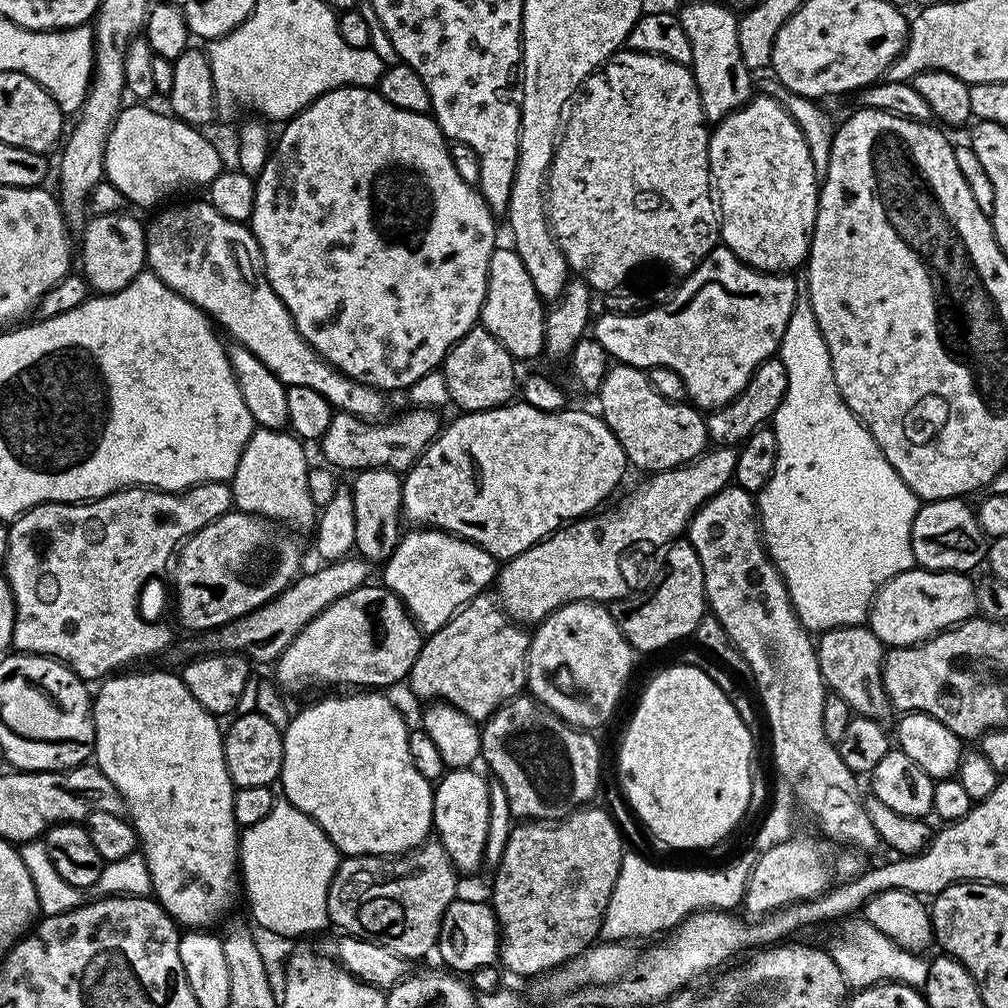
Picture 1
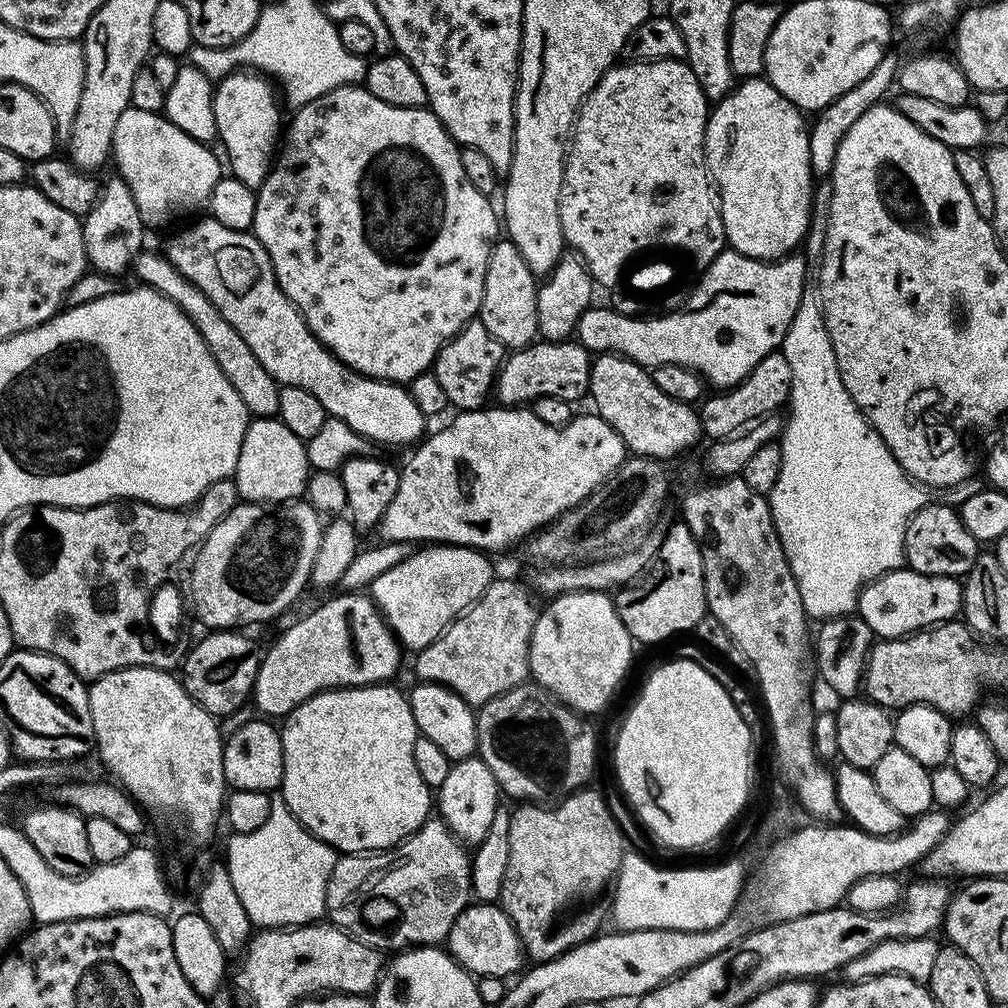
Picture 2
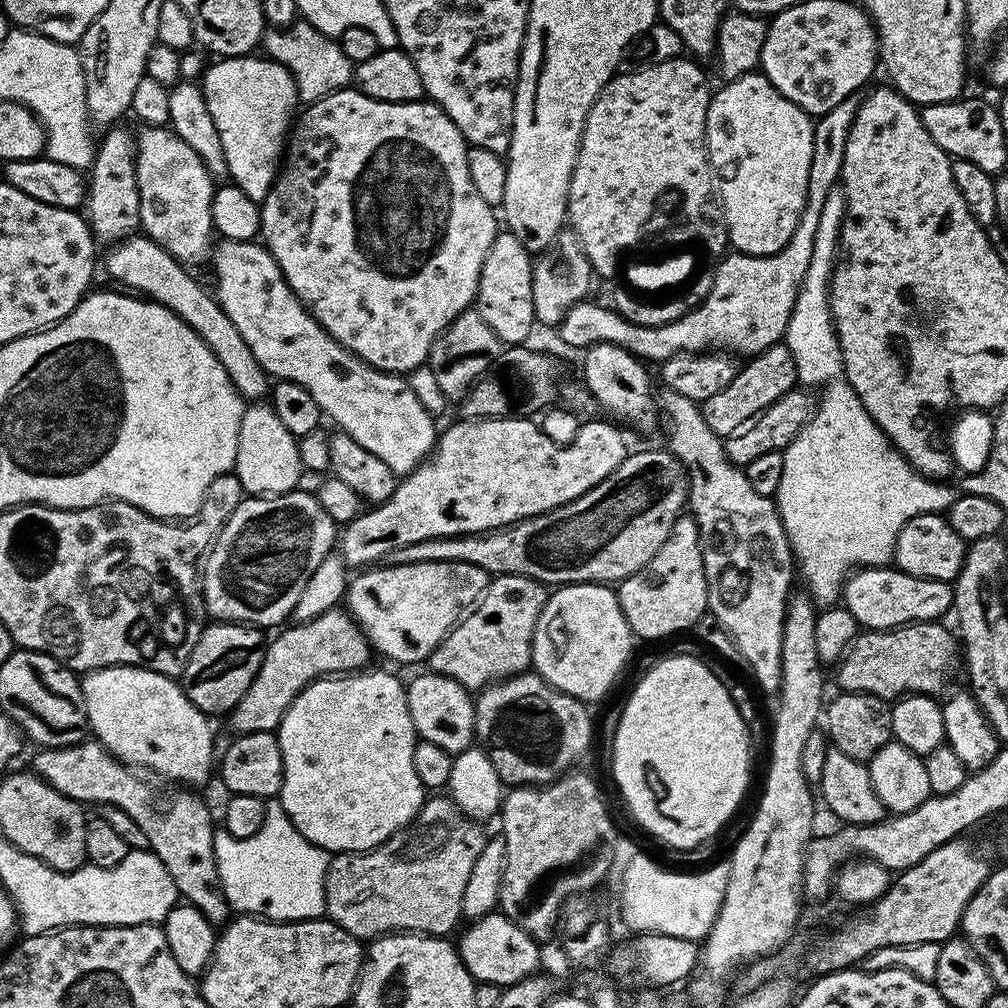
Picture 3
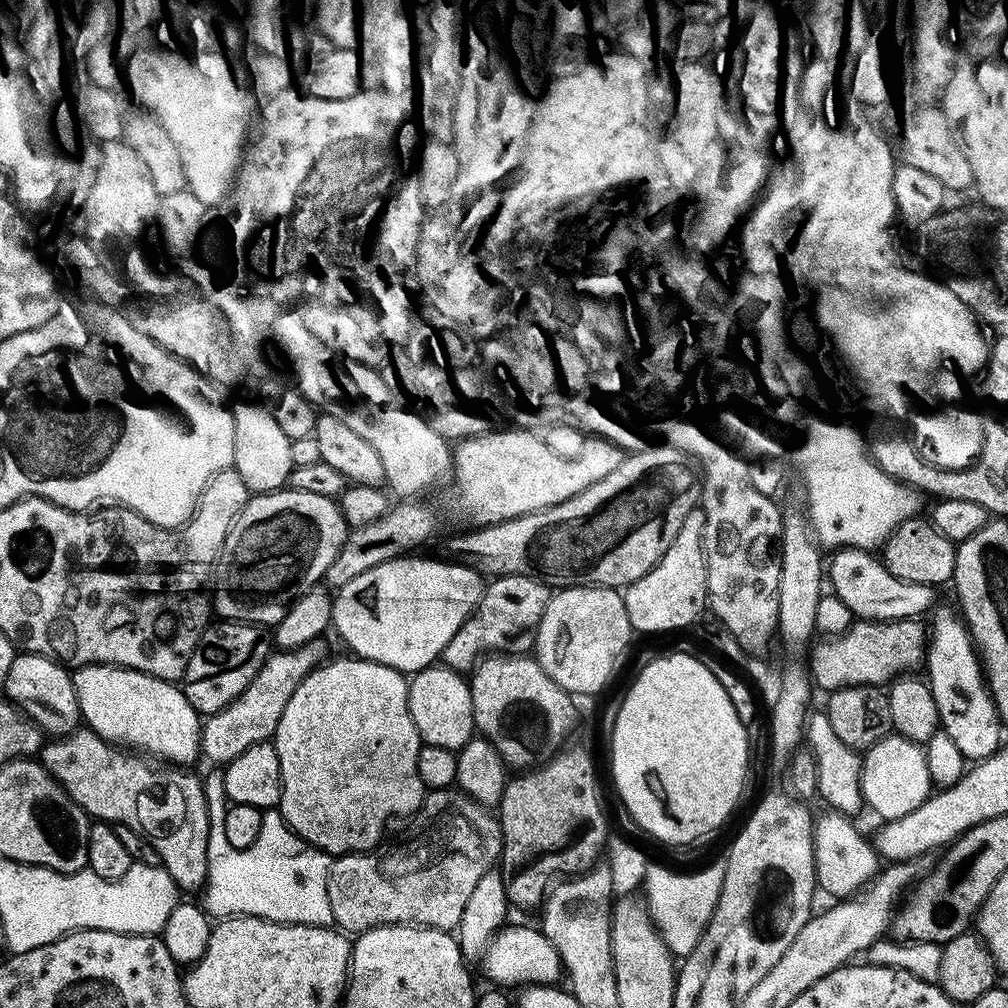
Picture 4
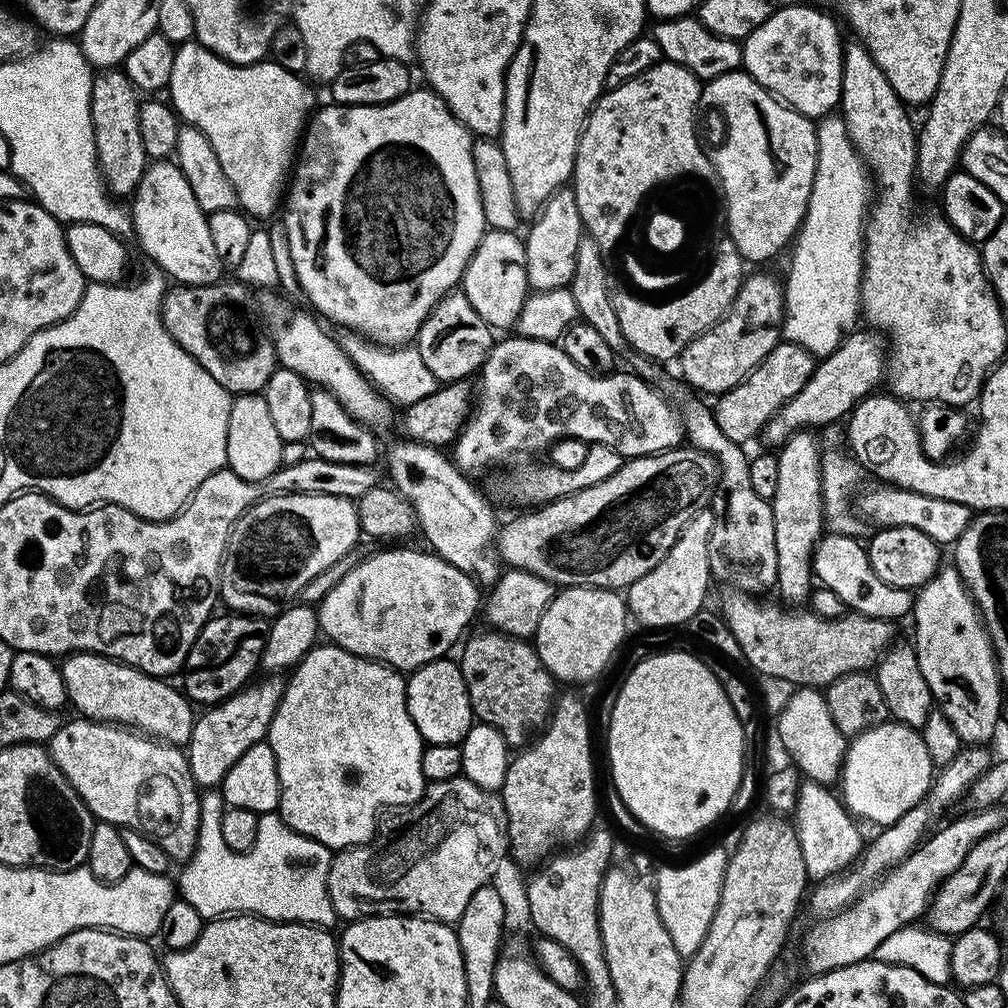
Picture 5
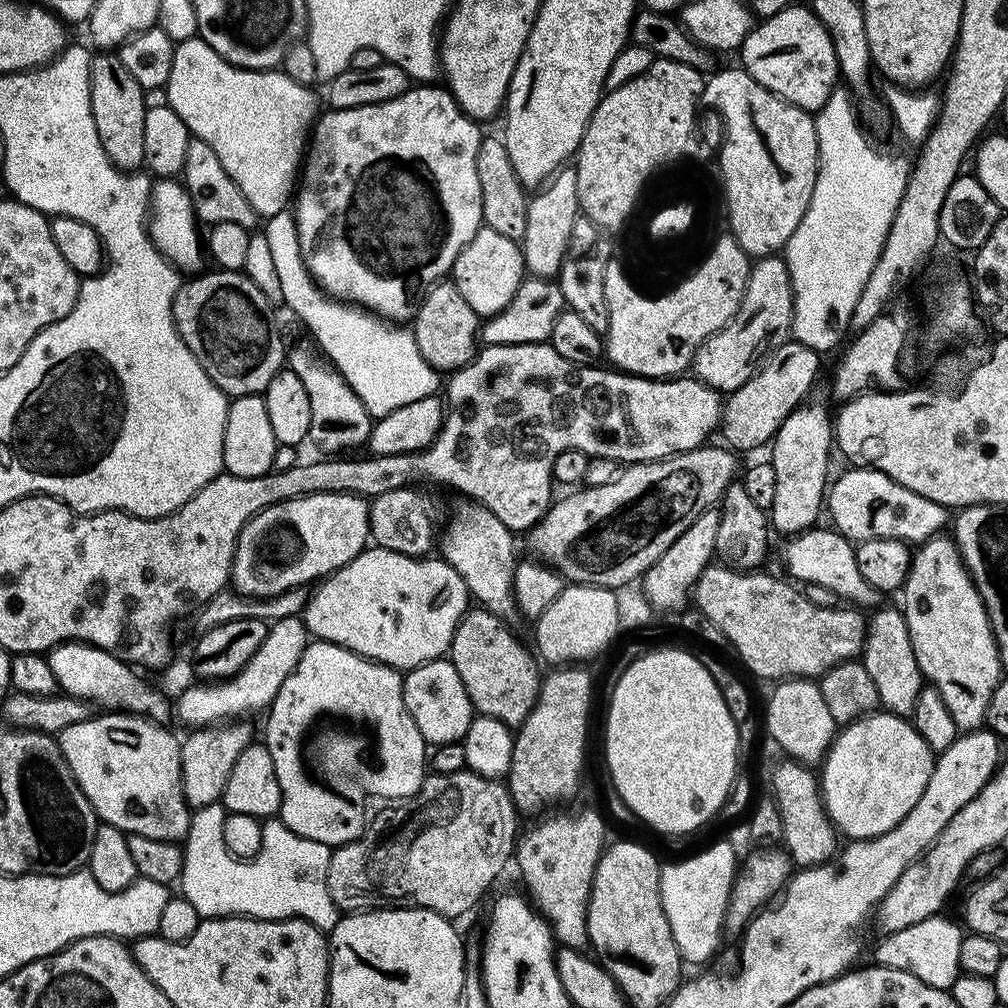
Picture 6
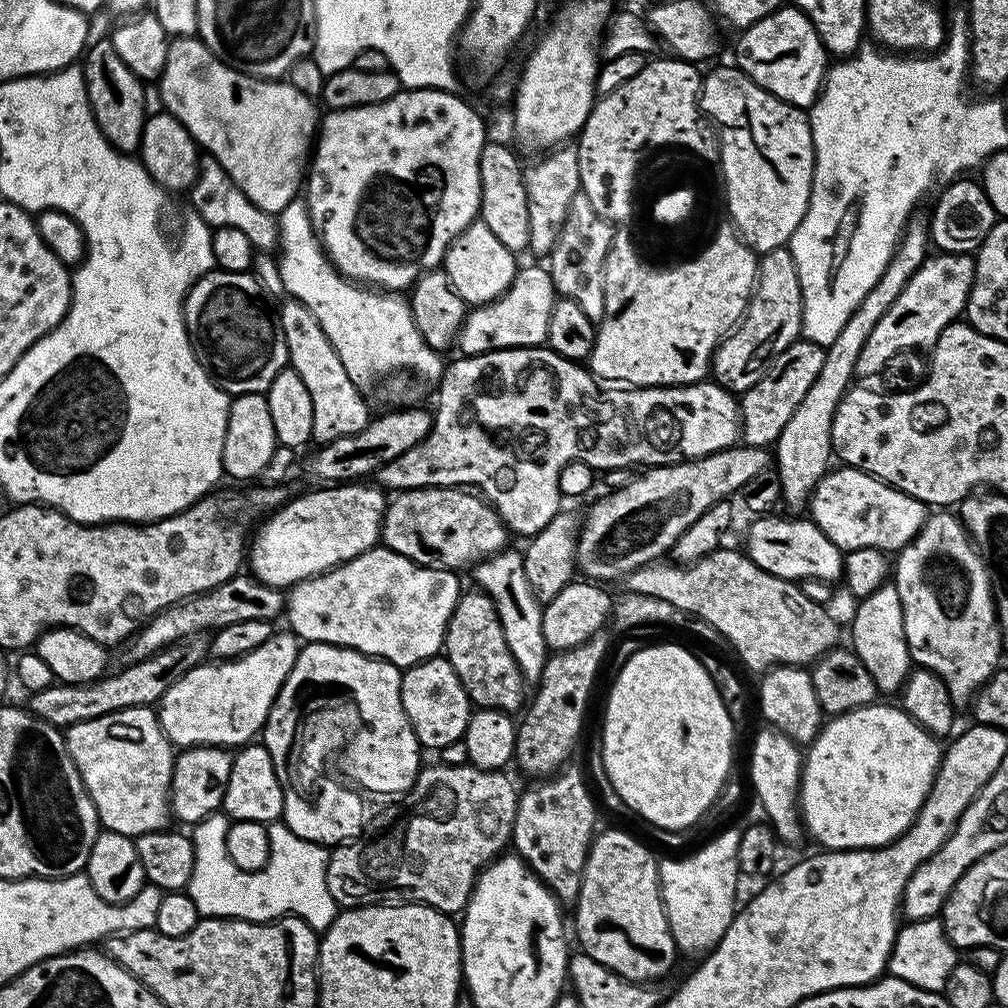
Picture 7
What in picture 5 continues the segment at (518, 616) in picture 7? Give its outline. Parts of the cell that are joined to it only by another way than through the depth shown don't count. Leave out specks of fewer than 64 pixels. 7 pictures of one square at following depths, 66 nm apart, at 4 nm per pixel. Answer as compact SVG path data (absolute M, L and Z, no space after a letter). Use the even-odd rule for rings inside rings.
M407 438L401 441L401 444L394 445L388 452L388 472L392 475L391 483L395 490L408 500L416 512L419 531L424 531L424 536L428 539L427 547L435 555L472 577L477 585L495 584L500 579L502 564L495 546L498 523L496 524L496 512L492 509L491 502L471 484L473 481L460 472L447 455L444 457L445 453L441 449L432 448L429 444L417 444Z

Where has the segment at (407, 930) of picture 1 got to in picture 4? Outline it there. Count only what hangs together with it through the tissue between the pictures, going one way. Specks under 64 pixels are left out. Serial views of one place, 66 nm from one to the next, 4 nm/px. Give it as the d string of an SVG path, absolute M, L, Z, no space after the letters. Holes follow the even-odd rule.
M459 787L433 788L425 795L397 840L381 843L367 852L337 855L328 866L328 893L335 927L348 934L359 934L383 924L455 929L478 878L495 865L492 864L495 860L497 863L501 859L504 850L500 821L488 812L491 811L485 805L461 792Z

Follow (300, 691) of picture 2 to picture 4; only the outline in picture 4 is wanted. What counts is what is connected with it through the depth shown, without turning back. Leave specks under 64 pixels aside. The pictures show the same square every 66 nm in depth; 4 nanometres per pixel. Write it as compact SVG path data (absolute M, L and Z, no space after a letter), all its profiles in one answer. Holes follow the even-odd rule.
M323 639L311 640L297 648L273 651L258 674L254 674L254 682L250 682L250 686L246 686L246 690L242 690L242 694L238 694L234 702L211 713L203 721L199 755L205 756L212 764L227 766L238 754L242 754L242 750L271 741L276 735L280 715L290 694L299 686L302 677L325 659L324 643Z

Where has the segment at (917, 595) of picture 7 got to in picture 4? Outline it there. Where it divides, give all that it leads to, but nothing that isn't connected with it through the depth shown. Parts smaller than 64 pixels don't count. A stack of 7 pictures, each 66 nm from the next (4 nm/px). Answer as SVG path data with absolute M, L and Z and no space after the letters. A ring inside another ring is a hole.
M955 607L939 608L935 609L931 617L932 628L930 624L926 645L926 683L934 694L942 731L950 734L951 740L958 745L958 750L962 750L965 761L985 760L1001 749L1002 721L984 682L984 669L967 624L958 615Z

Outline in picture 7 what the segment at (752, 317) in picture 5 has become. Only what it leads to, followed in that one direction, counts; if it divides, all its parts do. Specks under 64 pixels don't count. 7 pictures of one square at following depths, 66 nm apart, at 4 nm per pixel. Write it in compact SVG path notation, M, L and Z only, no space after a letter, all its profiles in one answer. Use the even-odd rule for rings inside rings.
M785 246L775 248L773 252L765 252L759 257L758 283L753 291L752 299L748 301L748 311L738 327L729 332L712 353L711 371L716 372L715 379L725 388L736 394L743 394L758 380L758 375L752 368L756 356L764 356L772 339L776 336L776 348L784 349L801 339L802 329L802 298L798 270L790 250Z

